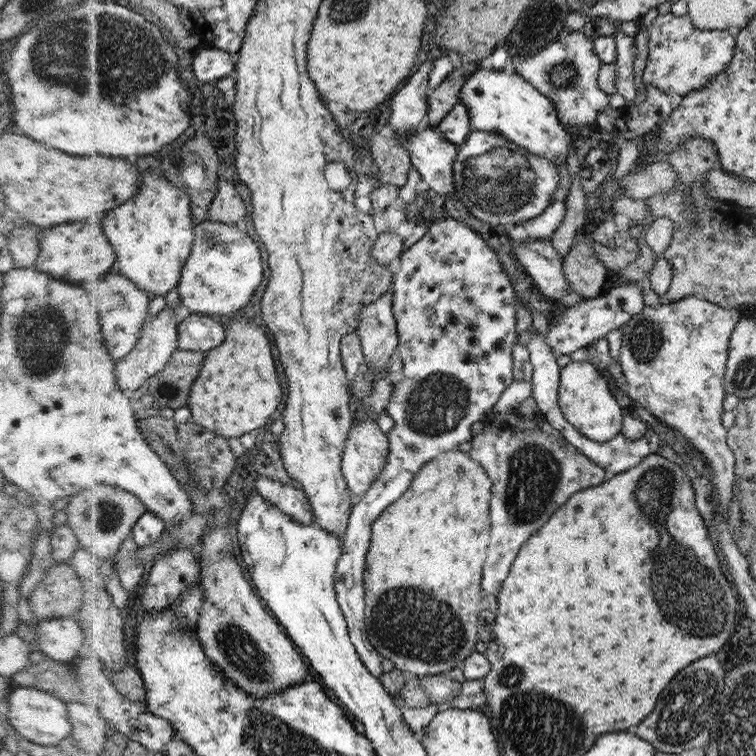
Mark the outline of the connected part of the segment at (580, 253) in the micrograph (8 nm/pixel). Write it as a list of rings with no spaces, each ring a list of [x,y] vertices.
[[[583,233],[574,240],[569,253],[563,258],[563,273],[566,282],[570,285],[570,290],[584,299],[593,299],[603,294],[611,283],[612,275],[612,272],[597,257],[593,246],[590,246],[590,242],[588,233]]]

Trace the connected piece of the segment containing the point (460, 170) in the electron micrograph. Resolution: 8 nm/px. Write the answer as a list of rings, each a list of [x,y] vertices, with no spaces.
[[[472,130],[453,162],[453,194],[476,218],[511,227],[540,216],[550,206],[560,182],[558,166],[503,135]]]

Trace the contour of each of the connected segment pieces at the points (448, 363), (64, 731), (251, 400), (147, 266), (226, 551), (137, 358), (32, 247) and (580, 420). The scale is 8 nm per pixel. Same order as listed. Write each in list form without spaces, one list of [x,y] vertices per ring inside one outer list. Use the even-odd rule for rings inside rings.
[[[438,219],[427,224],[425,236],[408,250],[402,252],[400,271],[394,276],[393,297],[391,300],[399,344],[397,346],[404,368],[404,378],[397,386],[397,397],[389,400],[387,413],[394,419],[394,427],[387,434],[388,458],[386,465],[367,493],[351,506],[351,518],[347,526],[347,536],[342,546],[342,556],[336,570],[336,594],[340,606],[347,615],[351,629],[351,639],[359,651],[367,670],[379,680],[382,679],[382,661],[367,633],[366,625],[366,558],[371,548],[371,526],[388,506],[395,504],[407,493],[416,474],[439,453],[450,451],[459,444],[473,438],[473,424],[485,420],[500,395],[512,382],[512,346],[516,340],[514,332],[514,290],[510,278],[504,274],[496,254],[486,246],[486,242],[466,228],[462,222]]]
[[[18,687],[8,693],[7,705],[8,721],[22,738],[42,746],[67,747],[72,726],[68,718],[67,704],[56,695],[34,687]]]
[[[244,317],[240,320],[227,320],[226,327],[226,340],[218,348],[207,352],[204,368],[191,390],[189,408],[193,413],[192,421],[231,440],[254,430],[267,430],[275,418],[274,414],[284,402],[284,388],[274,356],[273,340],[268,336],[268,332],[260,324]]]
[[[162,168],[155,169],[153,172],[146,171],[143,174],[143,185],[140,185],[136,198],[132,198],[128,204],[120,206],[118,210],[108,212],[104,230],[108,230],[108,238],[112,238],[112,244],[116,246],[118,252],[120,268],[116,270],[136,281],[142,288],[148,289],[153,298],[156,298],[160,294],[167,295],[181,283],[184,267],[196,244],[197,224],[193,217],[190,191],[174,184],[164,175]]]
[[[216,525],[200,542],[199,552],[203,568],[203,587],[205,588],[205,603],[201,610],[202,618],[199,622],[199,635],[204,645],[204,650],[211,659],[220,665],[220,668],[233,678],[239,687],[248,691],[256,698],[269,697],[283,692],[287,688],[303,682],[315,680],[314,670],[310,667],[306,656],[297,644],[291,639],[286,627],[278,617],[272,616],[266,606],[262,606],[262,597],[256,596],[256,589],[252,582],[244,576],[240,562],[236,562],[232,548],[228,544],[228,532],[222,525]]]
[[[166,306],[163,311],[154,315],[149,322],[144,325],[139,345],[126,358],[117,363],[117,377],[119,385],[127,392],[138,390],[144,386],[152,377],[162,372],[172,360],[174,353],[180,349],[179,338],[181,321],[186,315],[185,306]]]
[[[16,227],[7,236],[8,249],[16,268],[34,267],[38,256],[38,240],[34,230]]]
[[[571,361],[560,369],[560,386],[558,398],[564,418],[576,427],[578,432],[587,435],[593,442],[604,443],[614,439],[620,432],[622,410],[616,398],[610,394],[608,382],[596,372],[592,362]]]

